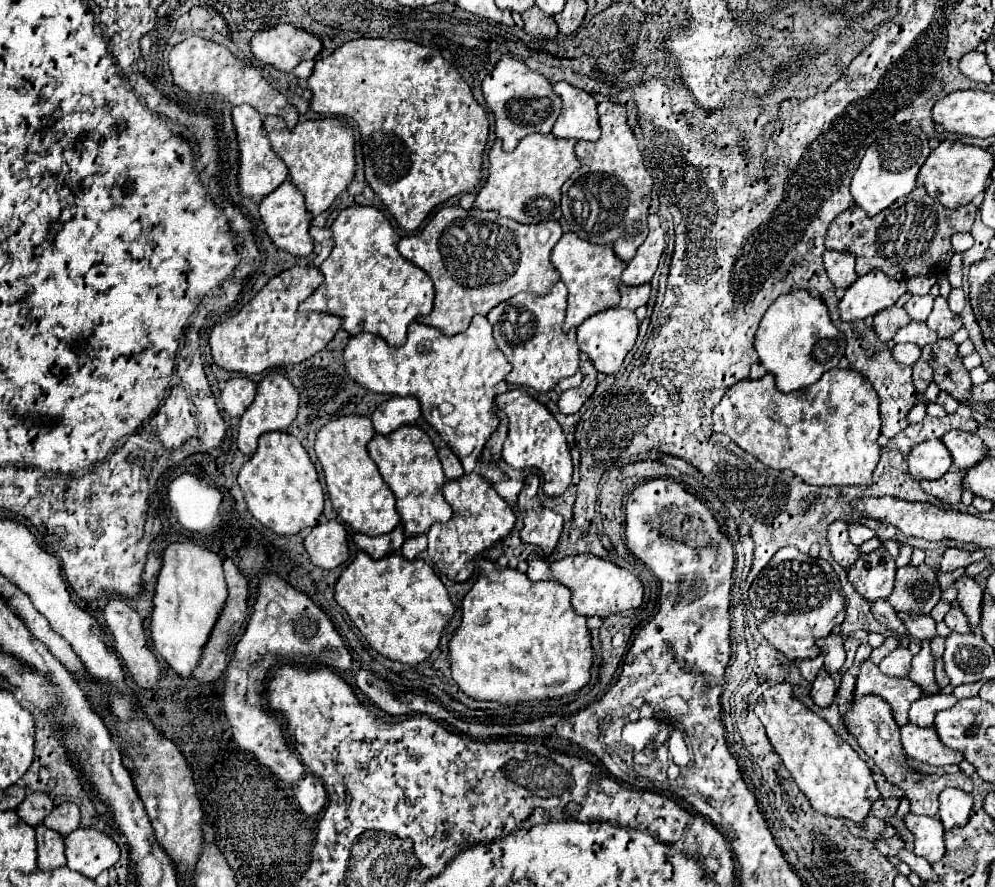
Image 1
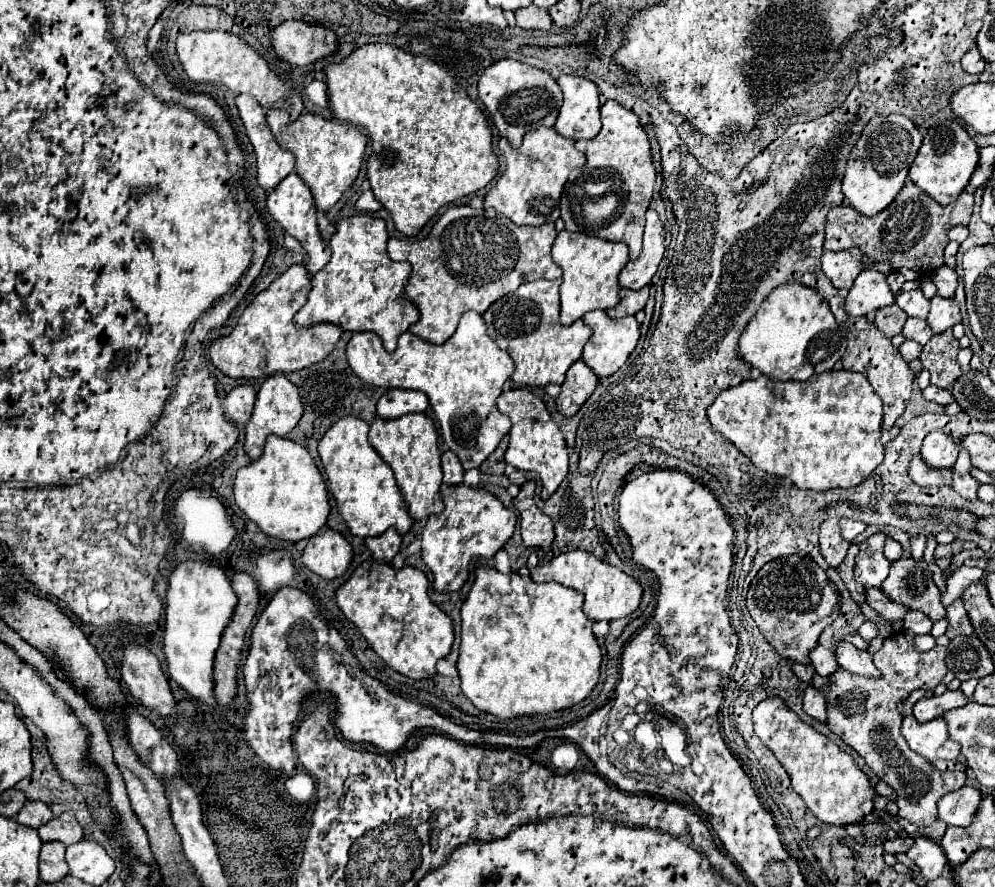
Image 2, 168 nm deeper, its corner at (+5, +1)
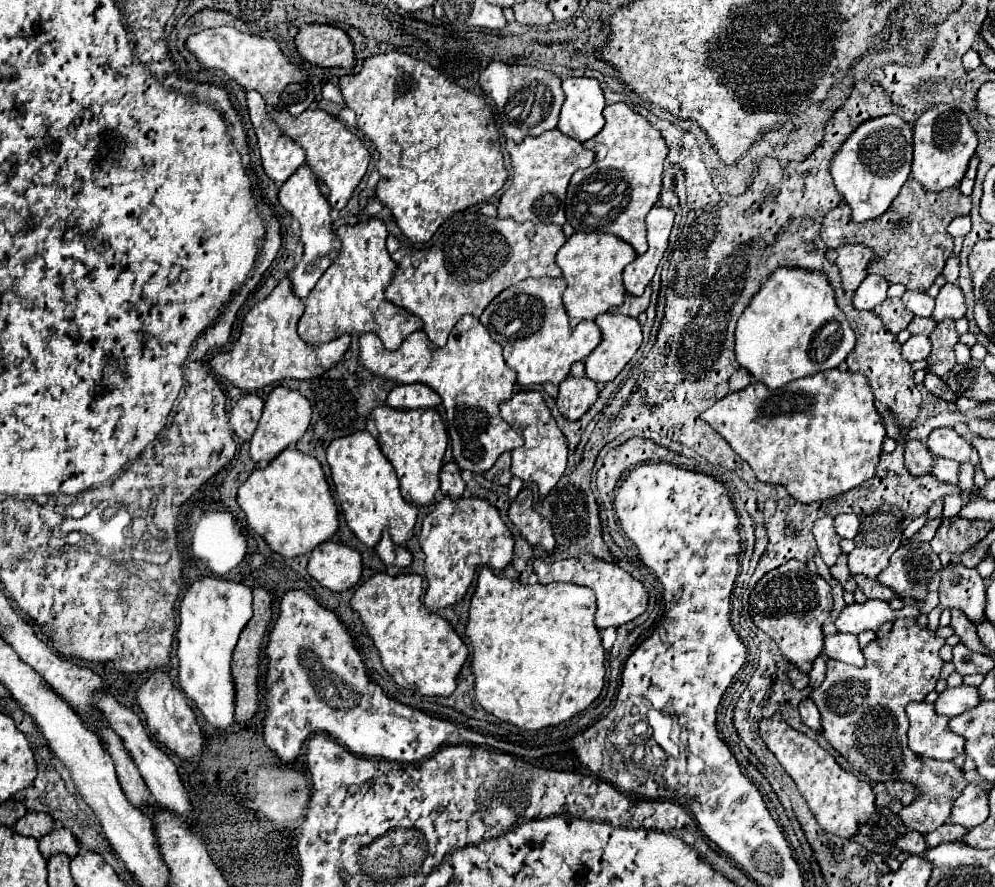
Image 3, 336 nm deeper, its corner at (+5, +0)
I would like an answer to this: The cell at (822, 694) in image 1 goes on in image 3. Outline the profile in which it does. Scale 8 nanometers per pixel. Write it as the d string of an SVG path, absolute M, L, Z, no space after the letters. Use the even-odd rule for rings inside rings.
M808 697L808 699L804 699L804 701L800 703L798 709L800 709L800 717L802 717L802 721L804 721L810 729L818 731L818 729L820 729L820 713L818 713L814 701Z

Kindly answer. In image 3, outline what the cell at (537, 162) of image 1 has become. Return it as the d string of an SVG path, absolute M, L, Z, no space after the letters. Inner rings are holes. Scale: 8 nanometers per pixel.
M558 129L546 131L538 137L526 137L520 145L506 141L506 151L512 161L512 185L500 197L498 217L510 217L516 223L532 221L564 225L564 197L568 183L576 169L590 167L594 163L594 153Z

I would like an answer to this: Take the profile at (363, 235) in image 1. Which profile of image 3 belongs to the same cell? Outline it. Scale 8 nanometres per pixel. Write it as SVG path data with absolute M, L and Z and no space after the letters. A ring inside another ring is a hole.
M372 217L358 225L342 225L338 231L342 251L334 263L318 279L316 287L304 301L306 311L298 323L298 335L306 343L326 343L342 337L344 333L376 333L386 349L398 347L412 331L422 329L422 321L402 307L384 299L384 291L392 277L396 263L386 251L386 225Z

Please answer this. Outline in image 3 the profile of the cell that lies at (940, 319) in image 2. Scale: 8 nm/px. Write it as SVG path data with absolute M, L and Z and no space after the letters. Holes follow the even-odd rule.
M946 283L936 297L936 307L932 317L936 321L942 321L946 317L960 319L964 317L964 313L966 313L966 301L964 301L962 289L956 283Z

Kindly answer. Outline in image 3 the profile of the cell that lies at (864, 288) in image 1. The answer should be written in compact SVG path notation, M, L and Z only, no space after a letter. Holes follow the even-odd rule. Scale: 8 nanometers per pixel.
M866 275L866 279L860 283L860 287L854 293L854 299L852 299L854 307L868 309L868 311L876 309L886 299L888 287L890 285L880 275Z

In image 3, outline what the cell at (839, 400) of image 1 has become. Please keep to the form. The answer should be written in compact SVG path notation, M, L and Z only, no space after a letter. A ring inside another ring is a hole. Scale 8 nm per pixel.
M828 369L816 375L790 381L786 387L770 391L764 383L754 381L746 389L728 393L702 413L728 445L752 467L756 477L770 485L782 485L800 503L814 503L846 493L866 479L874 477L886 437L882 417L874 407L874 395L864 375Z

